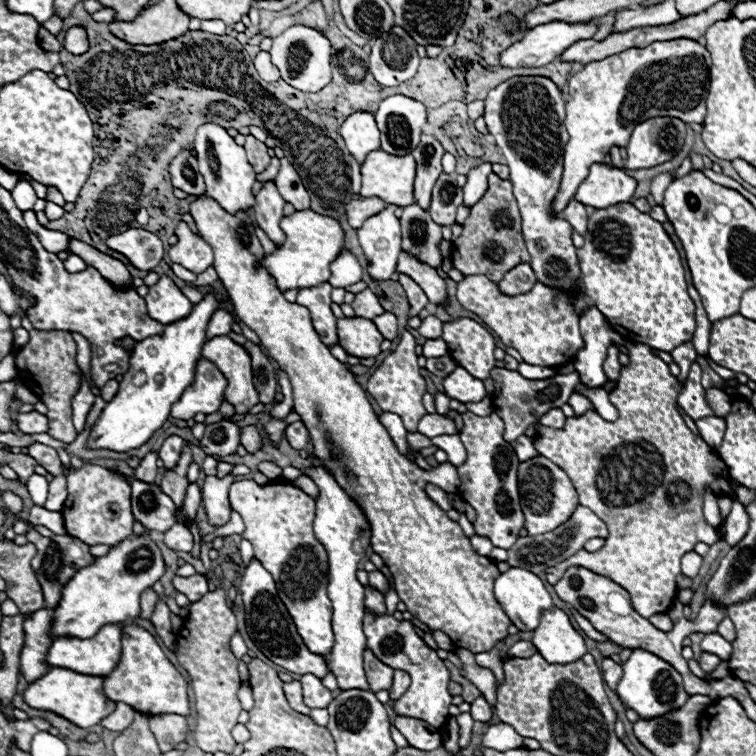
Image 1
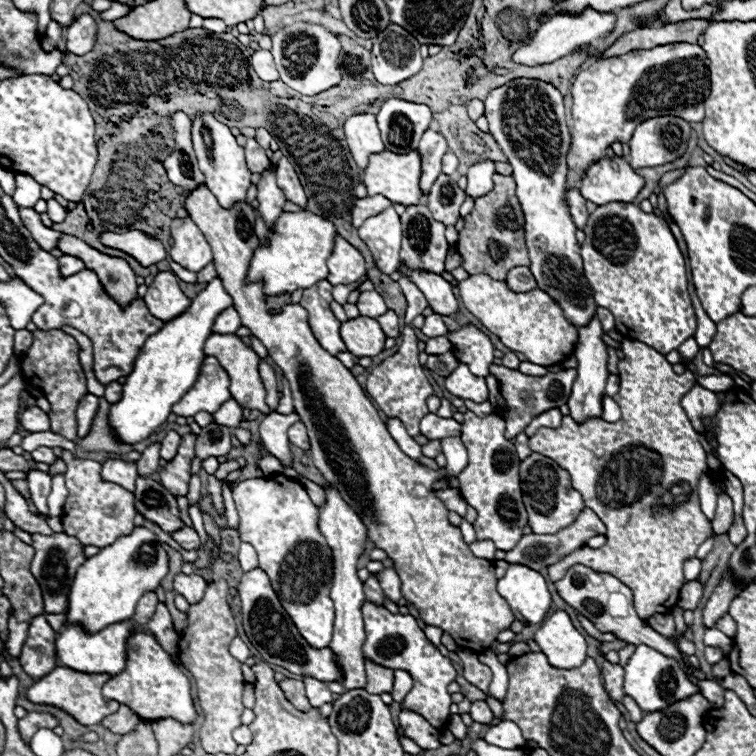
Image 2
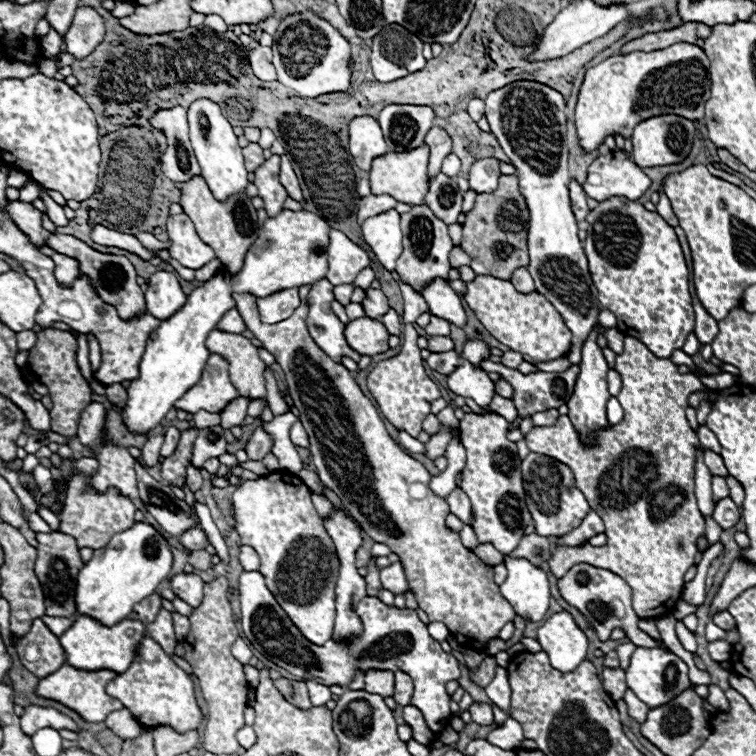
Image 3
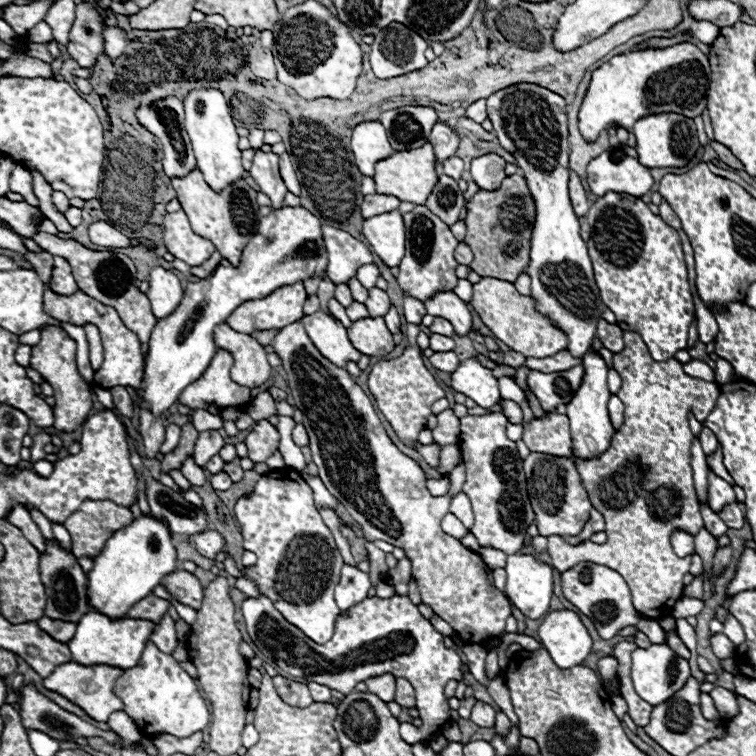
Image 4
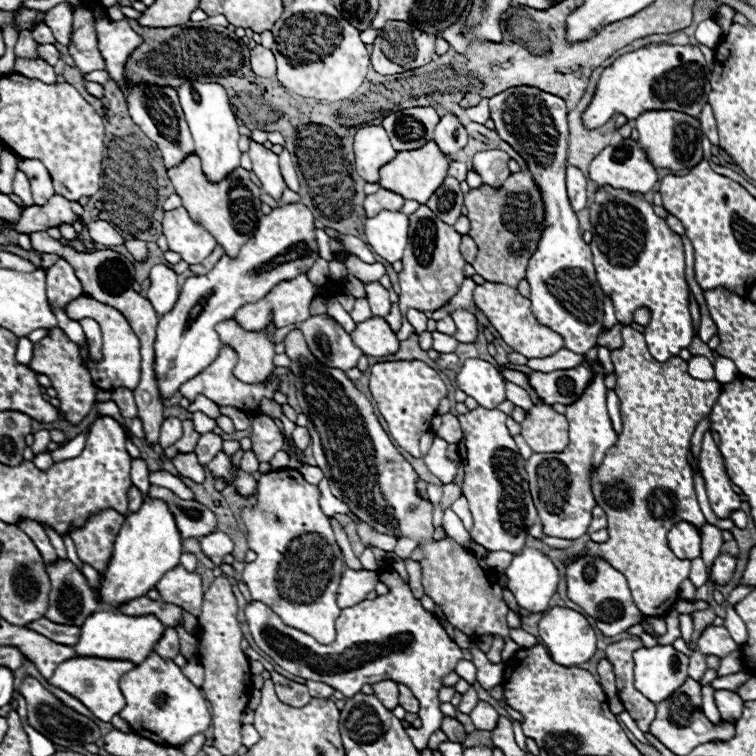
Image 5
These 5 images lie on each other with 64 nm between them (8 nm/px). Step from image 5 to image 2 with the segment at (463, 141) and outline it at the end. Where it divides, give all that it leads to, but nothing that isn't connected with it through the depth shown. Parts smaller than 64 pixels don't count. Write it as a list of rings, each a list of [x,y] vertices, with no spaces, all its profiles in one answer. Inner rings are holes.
[[[428,130],[418,146],[420,154],[424,154],[424,196],[430,190],[432,182],[442,174],[442,156],[448,152],[448,142],[440,132]]]

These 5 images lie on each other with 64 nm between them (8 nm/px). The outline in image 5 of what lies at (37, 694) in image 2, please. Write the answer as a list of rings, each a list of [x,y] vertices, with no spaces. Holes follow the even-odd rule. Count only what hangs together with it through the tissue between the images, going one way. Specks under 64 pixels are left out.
[[[78,656],[78,658],[72,658],[72,660],[60,664],[56,668],[54,676],[50,678],[50,684],[54,684],[54,686],[62,688],[64,692],[72,694],[74,698],[78,698],[102,722],[110,722],[126,704],[118,682],[120,682],[122,674],[126,674],[132,668],[136,668],[136,664],[130,660],[110,660],[110,658],[94,658],[94,656],[82,658],[82,656]]]

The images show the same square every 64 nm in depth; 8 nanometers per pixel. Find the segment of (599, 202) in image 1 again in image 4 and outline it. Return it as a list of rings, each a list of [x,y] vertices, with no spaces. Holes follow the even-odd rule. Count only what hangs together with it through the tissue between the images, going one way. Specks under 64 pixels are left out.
[[[620,144],[610,146],[588,164],[586,182],[596,196],[616,190],[640,198],[650,192],[654,178],[650,168],[638,162],[636,146]]]

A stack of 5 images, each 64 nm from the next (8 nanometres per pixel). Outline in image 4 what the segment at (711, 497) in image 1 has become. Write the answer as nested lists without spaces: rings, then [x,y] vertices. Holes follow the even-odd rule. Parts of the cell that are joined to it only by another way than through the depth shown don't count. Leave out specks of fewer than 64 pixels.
[[[696,436],[691,447],[692,455],[692,470],[694,484],[696,484],[696,490],[698,490],[698,498],[700,500],[706,500],[706,494],[708,494],[708,472],[706,472],[706,456],[702,452],[702,447]]]

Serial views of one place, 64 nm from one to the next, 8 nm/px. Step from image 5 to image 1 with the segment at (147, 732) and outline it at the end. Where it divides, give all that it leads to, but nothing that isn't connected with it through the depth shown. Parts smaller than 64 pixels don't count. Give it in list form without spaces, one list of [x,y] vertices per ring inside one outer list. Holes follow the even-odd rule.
[[[122,626],[120,664],[112,674],[104,678],[102,690],[108,700],[124,702],[136,712],[142,712],[146,716],[158,716],[158,714],[178,714],[184,718],[190,716],[188,682],[176,670],[176,666],[166,658],[156,638],[140,626]]]

